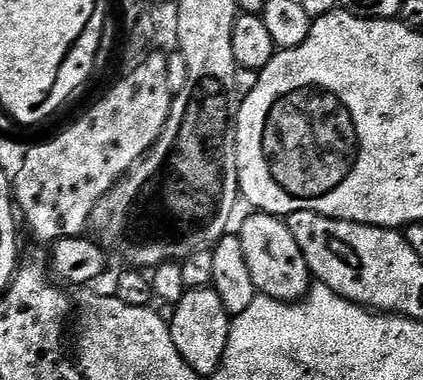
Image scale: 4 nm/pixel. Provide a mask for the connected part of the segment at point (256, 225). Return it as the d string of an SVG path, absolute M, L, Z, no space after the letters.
M263 212L249 215L238 227L238 233L242 240L242 252L246 252L246 265L250 268L250 277L257 291L263 297L279 302L300 301L308 293L314 279L312 270L306 264L306 256L302 256L302 248L298 248L298 240L294 240L294 232L290 232L283 217Z

